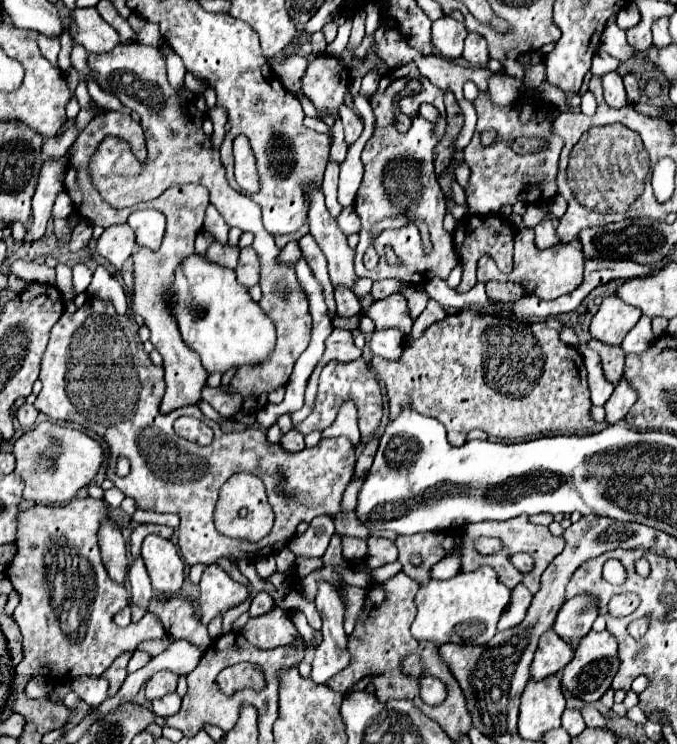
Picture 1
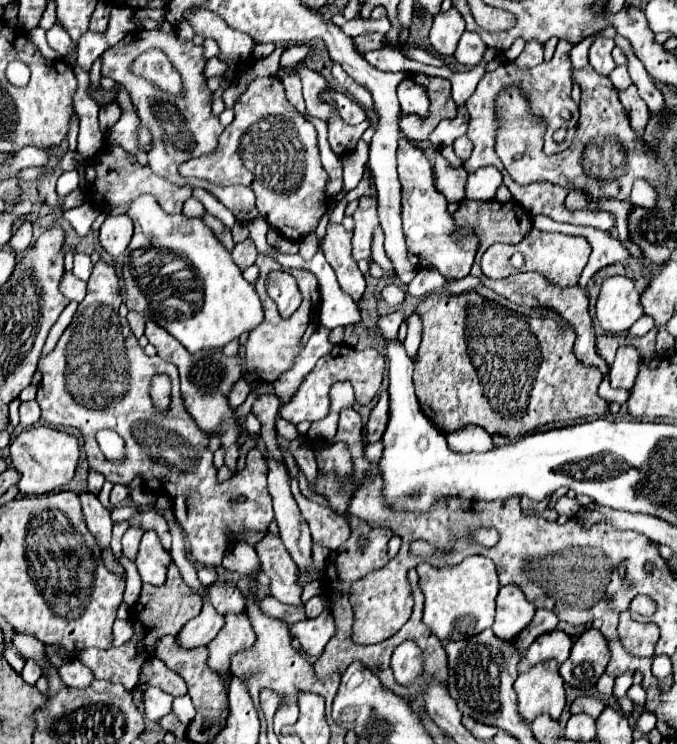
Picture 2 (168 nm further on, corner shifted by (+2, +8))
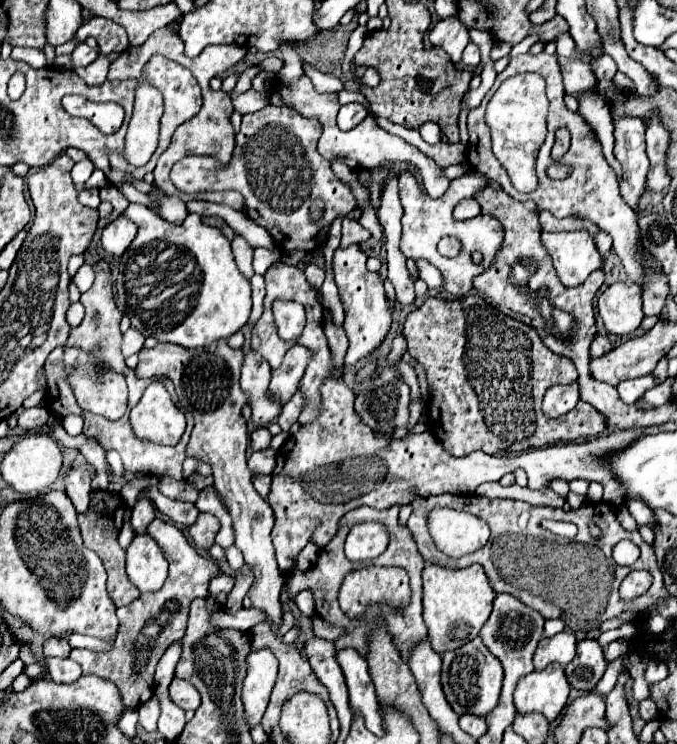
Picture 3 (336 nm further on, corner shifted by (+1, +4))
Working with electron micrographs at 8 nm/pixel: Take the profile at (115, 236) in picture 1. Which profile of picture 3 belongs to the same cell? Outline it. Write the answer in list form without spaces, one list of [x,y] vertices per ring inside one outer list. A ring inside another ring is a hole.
[[[119,215],[117,219],[113,219],[101,235],[101,247],[119,257],[123,255],[123,251],[129,247],[129,243],[135,239],[137,235],[137,225],[131,219],[125,219],[125,215]]]

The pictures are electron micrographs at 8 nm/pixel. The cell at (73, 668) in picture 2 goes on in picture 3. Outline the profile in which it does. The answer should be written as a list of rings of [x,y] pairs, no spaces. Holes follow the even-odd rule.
[[[47,657],[45,667],[49,677],[55,683],[73,683],[75,679],[81,677],[81,667],[73,663],[71,659],[59,659],[59,657]]]

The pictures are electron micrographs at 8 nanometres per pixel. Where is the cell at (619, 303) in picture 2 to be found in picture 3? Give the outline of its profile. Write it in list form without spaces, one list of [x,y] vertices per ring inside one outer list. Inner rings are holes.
[[[613,283],[599,297],[597,309],[609,333],[629,335],[643,319],[641,287],[635,283]]]

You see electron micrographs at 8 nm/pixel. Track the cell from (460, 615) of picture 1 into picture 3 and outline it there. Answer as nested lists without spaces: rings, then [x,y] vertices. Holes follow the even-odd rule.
[[[427,565],[423,569],[423,619],[429,629],[431,645],[437,653],[463,647],[479,635],[481,625],[489,619],[495,591],[491,589],[481,565],[465,569],[445,569]]]

